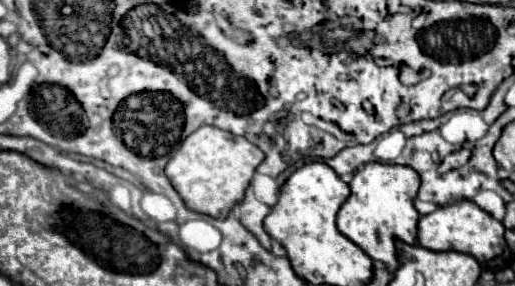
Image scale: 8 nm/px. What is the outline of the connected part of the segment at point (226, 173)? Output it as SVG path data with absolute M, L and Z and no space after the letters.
M204 125L188 135L188 139L184 139L176 155L168 161L166 175L188 209L210 215L214 219L226 219L232 207L244 199L244 191L262 161L262 149L258 149L248 139L236 137L218 127Z

